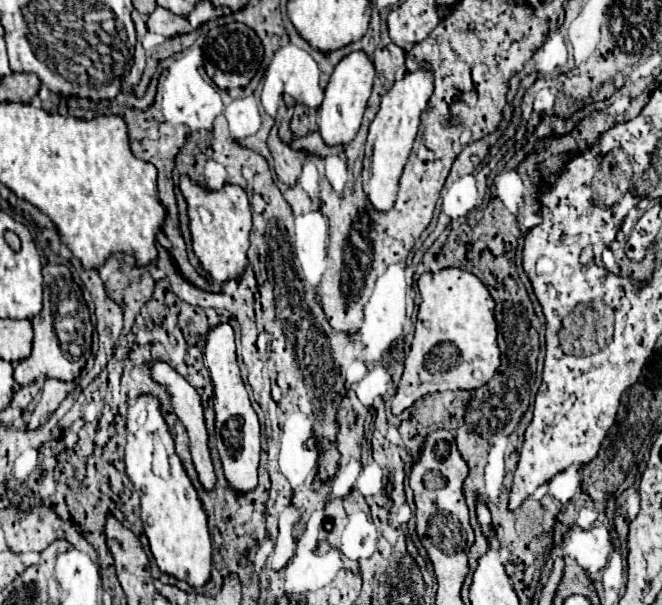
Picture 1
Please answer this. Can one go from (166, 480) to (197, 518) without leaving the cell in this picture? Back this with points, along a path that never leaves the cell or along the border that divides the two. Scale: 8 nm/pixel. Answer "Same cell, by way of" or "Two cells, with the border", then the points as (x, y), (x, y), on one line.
Same cell, by way of (174, 483), (180, 496)

